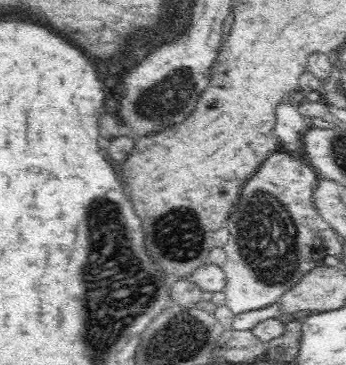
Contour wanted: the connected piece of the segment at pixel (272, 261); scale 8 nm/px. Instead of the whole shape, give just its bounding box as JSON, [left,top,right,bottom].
[222,191,325,314]

